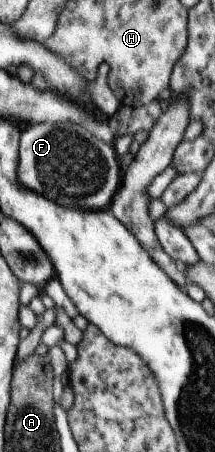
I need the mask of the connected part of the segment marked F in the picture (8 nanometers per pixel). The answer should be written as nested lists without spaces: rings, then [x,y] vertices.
[[[71,121],[58,124],[45,122],[43,125],[23,127],[16,176],[20,186],[28,187],[28,190],[33,189],[60,206],[69,205],[79,207],[80,210],[109,208],[124,171],[113,143],[103,142],[89,129]]]

